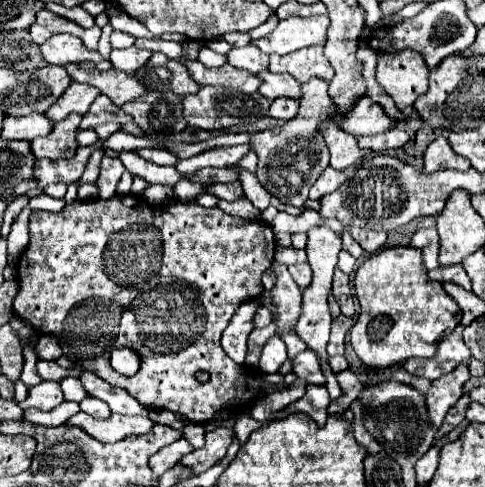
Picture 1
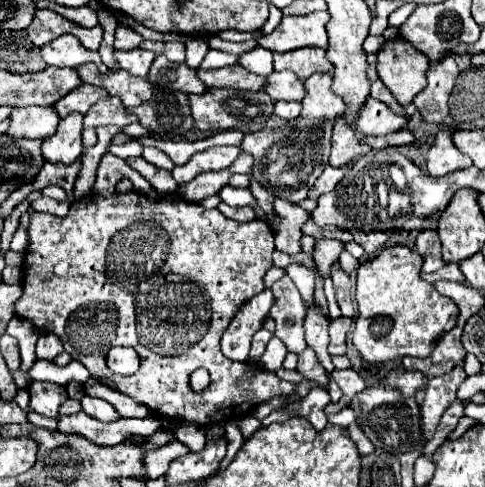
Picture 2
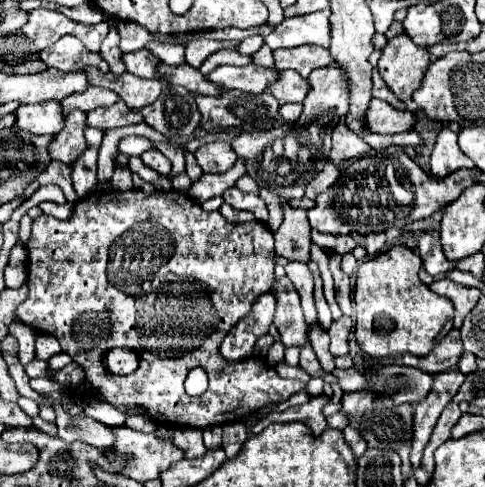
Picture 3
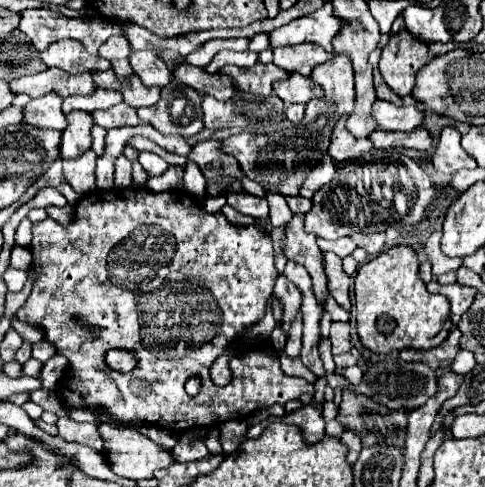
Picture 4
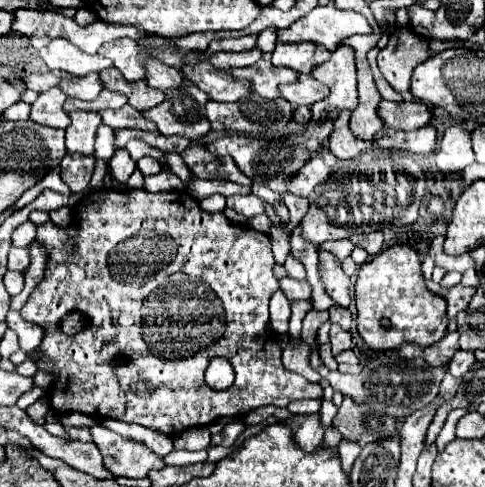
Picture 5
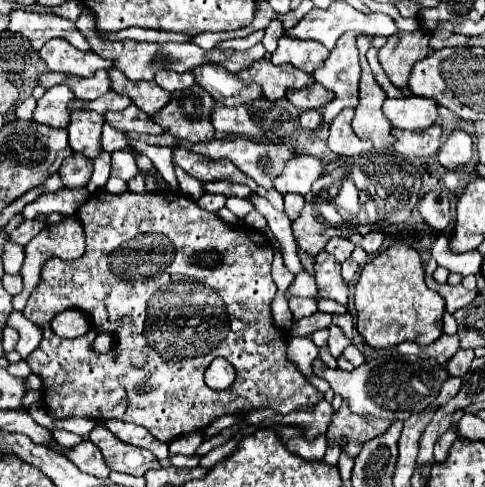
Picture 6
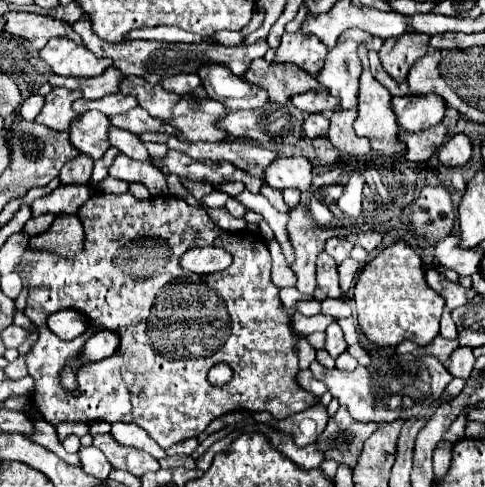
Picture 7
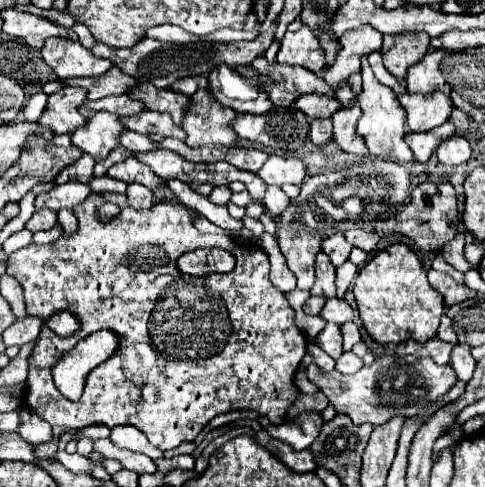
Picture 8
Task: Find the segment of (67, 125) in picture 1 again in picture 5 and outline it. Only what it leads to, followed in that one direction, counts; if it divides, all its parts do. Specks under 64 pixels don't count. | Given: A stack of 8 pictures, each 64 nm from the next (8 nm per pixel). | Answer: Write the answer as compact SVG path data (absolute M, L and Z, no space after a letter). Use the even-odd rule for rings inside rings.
M76 110L70 114L70 126L66 128L66 148L70 154L94 154L94 140L96 140L96 130L102 124L98 112L84 112Z

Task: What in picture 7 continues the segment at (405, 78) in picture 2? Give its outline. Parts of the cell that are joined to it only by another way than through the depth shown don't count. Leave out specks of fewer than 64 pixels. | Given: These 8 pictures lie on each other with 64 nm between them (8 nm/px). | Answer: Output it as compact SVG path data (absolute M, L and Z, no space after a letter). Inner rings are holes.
M418 32L384 40L378 52L384 70L396 82L404 82L412 64L428 52L428 40L430 40L428 34L418 34Z

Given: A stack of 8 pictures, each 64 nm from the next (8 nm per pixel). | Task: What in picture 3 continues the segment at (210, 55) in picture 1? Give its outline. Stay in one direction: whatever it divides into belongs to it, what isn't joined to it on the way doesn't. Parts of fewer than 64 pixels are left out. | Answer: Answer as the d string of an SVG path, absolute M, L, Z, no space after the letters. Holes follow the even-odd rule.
M218 50L218 52L214 52L212 56L208 56L208 60L202 64L202 72L204 72L204 74L210 74L216 66L222 66L222 64L248 66L248 64L252 64L252 58L250 58L250 56L242 56L242 54L236 52L236 50Z

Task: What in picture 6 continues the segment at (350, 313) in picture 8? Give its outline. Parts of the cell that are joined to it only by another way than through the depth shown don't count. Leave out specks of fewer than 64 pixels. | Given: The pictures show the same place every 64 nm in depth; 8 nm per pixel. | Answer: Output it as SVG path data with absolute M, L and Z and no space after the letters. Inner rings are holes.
M318 300L318 310L320 312L328 312L328 314L346 314L348 308L330 300Z

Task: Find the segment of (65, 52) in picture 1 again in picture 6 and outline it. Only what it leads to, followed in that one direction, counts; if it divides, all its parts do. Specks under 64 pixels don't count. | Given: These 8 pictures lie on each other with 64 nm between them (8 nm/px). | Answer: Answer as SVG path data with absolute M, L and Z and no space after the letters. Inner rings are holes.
M52 38L40 50L40 58L48 64L52 72L72 74L72 76L94 76L100 68L112 68L110 60L100 58L94 52L80 52L64 38Z

